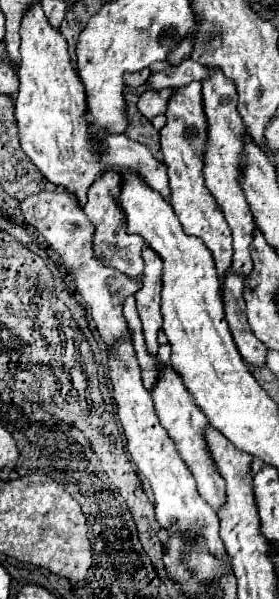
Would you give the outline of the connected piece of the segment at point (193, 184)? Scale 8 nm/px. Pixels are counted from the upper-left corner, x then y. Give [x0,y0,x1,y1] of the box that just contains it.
[161,82,231,288]

